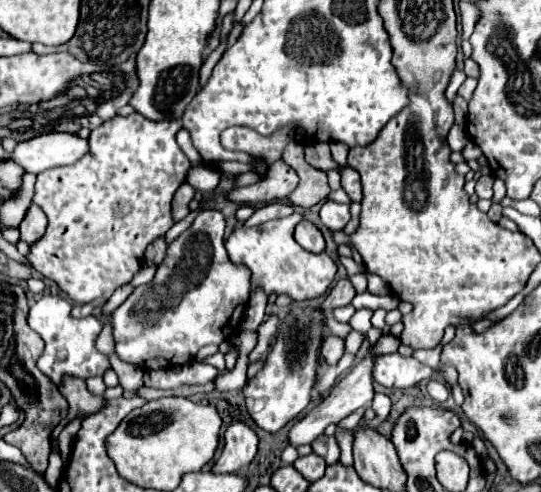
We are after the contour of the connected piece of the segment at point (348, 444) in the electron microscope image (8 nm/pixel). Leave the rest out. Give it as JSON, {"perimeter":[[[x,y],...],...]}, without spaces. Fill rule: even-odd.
{"perimeter":[[[338,428],[338,430],[336,430],[336,440],[338,440],[340,448],[342,448],[342,458],[340,458],[340,462],[346,464],[346,466],[352,466],[352,432]]]}

